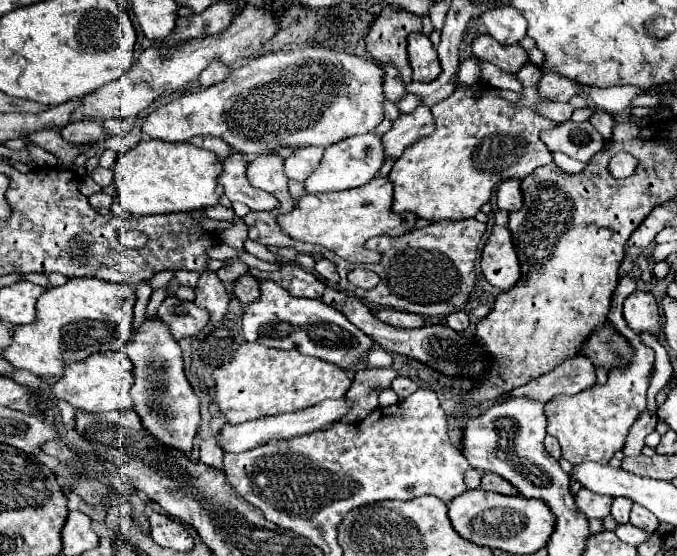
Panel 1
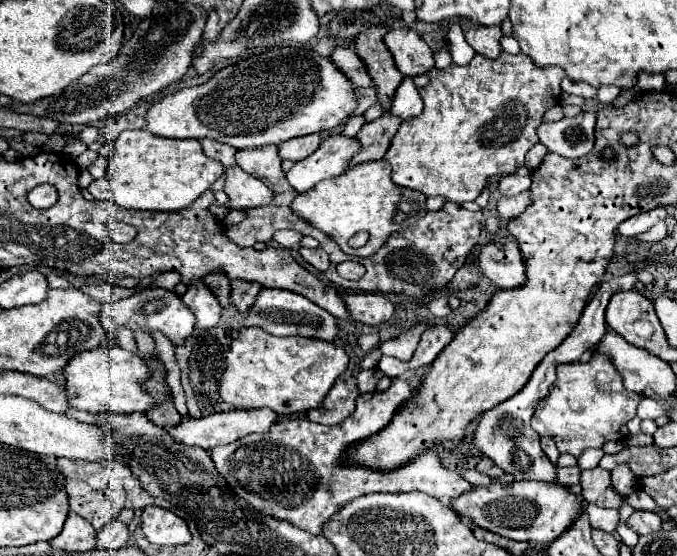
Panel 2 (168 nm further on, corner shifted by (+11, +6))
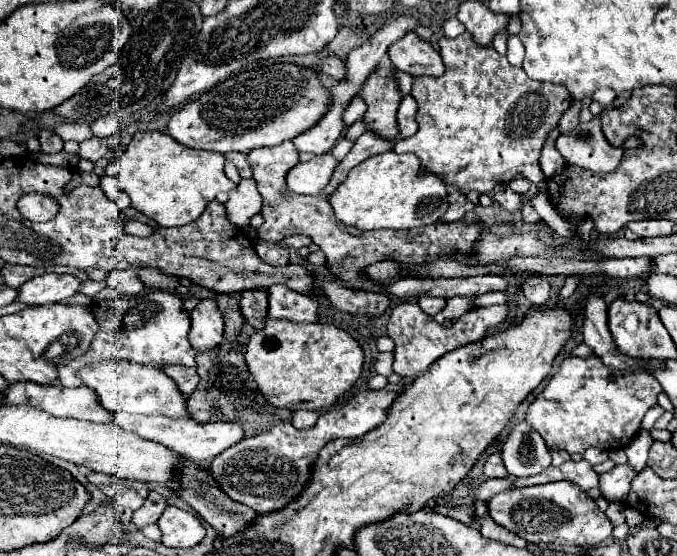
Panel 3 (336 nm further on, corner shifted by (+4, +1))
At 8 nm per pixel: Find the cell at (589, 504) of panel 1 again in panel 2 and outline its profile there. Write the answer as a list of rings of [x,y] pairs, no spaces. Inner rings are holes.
[[[601,467],[581,471],[581,489],[583,489],[581,491],[583,499],[597,507],[619,509],[625,503],[625,501],[621,501],[621,497],[617,497],[617,493],[613,493],[611,473]]]

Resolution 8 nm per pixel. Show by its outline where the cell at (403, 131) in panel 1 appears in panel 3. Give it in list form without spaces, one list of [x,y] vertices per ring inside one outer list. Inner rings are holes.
[[[364,132],[364,134],[354,142],[354,146],[352,146],[352,150],[346,154],[346,158],[336,166],[336,170],[334,170],[328,186],[324,188],[326,196],[330,196],[330,194],[336,190],[336,186],[348,176],[348,172],[350,172],[358,162],[364,162],[366,158],[370,158],[370,156],[374,156],[374,154],[388,152],[388,150],[392,150],[392,146],[394,146],[392,142],[384,142],[382,138],[376,138],[376,134]]]

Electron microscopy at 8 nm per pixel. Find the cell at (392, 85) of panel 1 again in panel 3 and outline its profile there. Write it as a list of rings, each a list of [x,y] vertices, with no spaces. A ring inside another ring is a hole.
[[[330,56],[330,58],[324,58],[324,62],[320,64],[320,70],[324,70],[324,74],[332,76],[334,80],[344,80],[344,60],[342,58],[336,58],[336,56]]]

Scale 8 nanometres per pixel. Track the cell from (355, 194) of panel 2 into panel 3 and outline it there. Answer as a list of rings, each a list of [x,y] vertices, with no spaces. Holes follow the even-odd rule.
[[[388,150],[376,154],[348,174],[348,178],[328,196],[330,206],[340,222],[360,230],[374,228],[414,228],[434,224],[448,208],[448,186],[436,174],[420,174],[416,154],[396,154]]]

